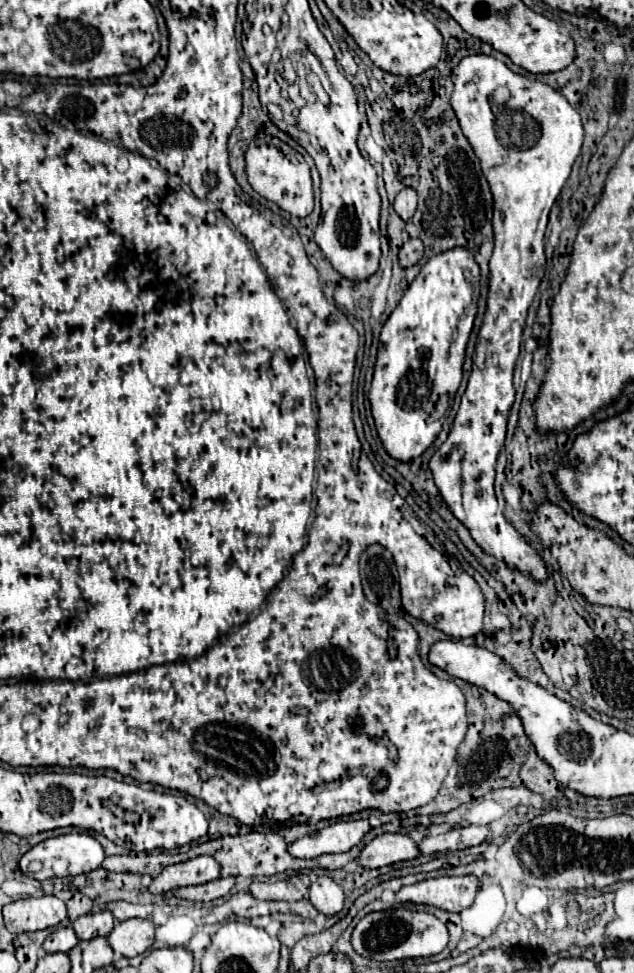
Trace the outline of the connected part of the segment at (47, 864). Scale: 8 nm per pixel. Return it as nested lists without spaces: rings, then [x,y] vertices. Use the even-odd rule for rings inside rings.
[[[68,833],[60,837],[46,839],[38,845],[34,845],[22,859],[20,859],[20,871],[24,875],[30,875],[38,881],[50,879],[50,877],[68,877],[68,875],[80,875],[94,871],[104,861],[104,849],[102,845],[88,833]]]

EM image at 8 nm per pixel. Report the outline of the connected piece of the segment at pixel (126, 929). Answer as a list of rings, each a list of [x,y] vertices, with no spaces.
[[[146,919],[118,921],[112,933],[108,935],[108,943],[116,953],[124,957],[136,957],[152,947],[154,931],[156,931],[154,923]]]

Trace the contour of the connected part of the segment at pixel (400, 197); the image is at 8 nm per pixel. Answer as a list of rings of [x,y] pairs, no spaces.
[[[406,187],[402,189],[398,195],[396,195],[396,201],[394,201],[394,211],[404,219],[408,221],[414,211],[416,211],[416,205],[418,205],[418,195],[412,187]]]

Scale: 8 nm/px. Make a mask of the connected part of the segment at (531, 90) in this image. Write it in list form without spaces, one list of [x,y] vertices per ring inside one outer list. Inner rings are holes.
[[[488,55],[464,57],[458,63],[458,67],[454,67],[452,81],[454,81],[454,93],[450,97],[452,109],[460,121],[460,127],[466,139],[470,141],[476,157],[482,163],[484,177],[494,197],[494,217],[492,217],[494,253],[490,257],[490,289],[488,289],[486,313],[484,313],[484,321],[478,333],[478,345],[474,353],[474,365],[472,365],[472,373],[468,379],[468,387],[462,395],[460,409],[454,417],[448,439],[434,453],[430,461],[430,469],[434,473],[434,481],[436,481],[436,487],[440,489],[442,499],[452,509],[456,519],[468,527],[470,535],[482,547],[482,551],[504,561],[508,567],[528,575],[532,581],[544,583],[548,579],[548,567],[544,559],[508,523],[496,501],[494,467],[496,467],[496,457],[504,445],[506,423],[508,423],[510,407],[514,403],[512,373],[516,367],[516,359],[520,355],[520,341],[522,341],[522,331],[524,331],[526,317],[528,317],[528,307],[532,305],[534,295],[544,277],[544,265],[546,265],[544,231],[548,223],[548,213],[558,193],[562,191],[566,179],[570,177],[572,163],[578,157],[580,147],[582,147],[584,129],[582,129],[578,111],[558,91],[554,91],[546,83],[530,81],[524,75],[512,73],[502,61],[494,57],[488,57]],[[500,87],[508,89],[510,93],[508,101],[496,99],[494,93],[498,93]]]

